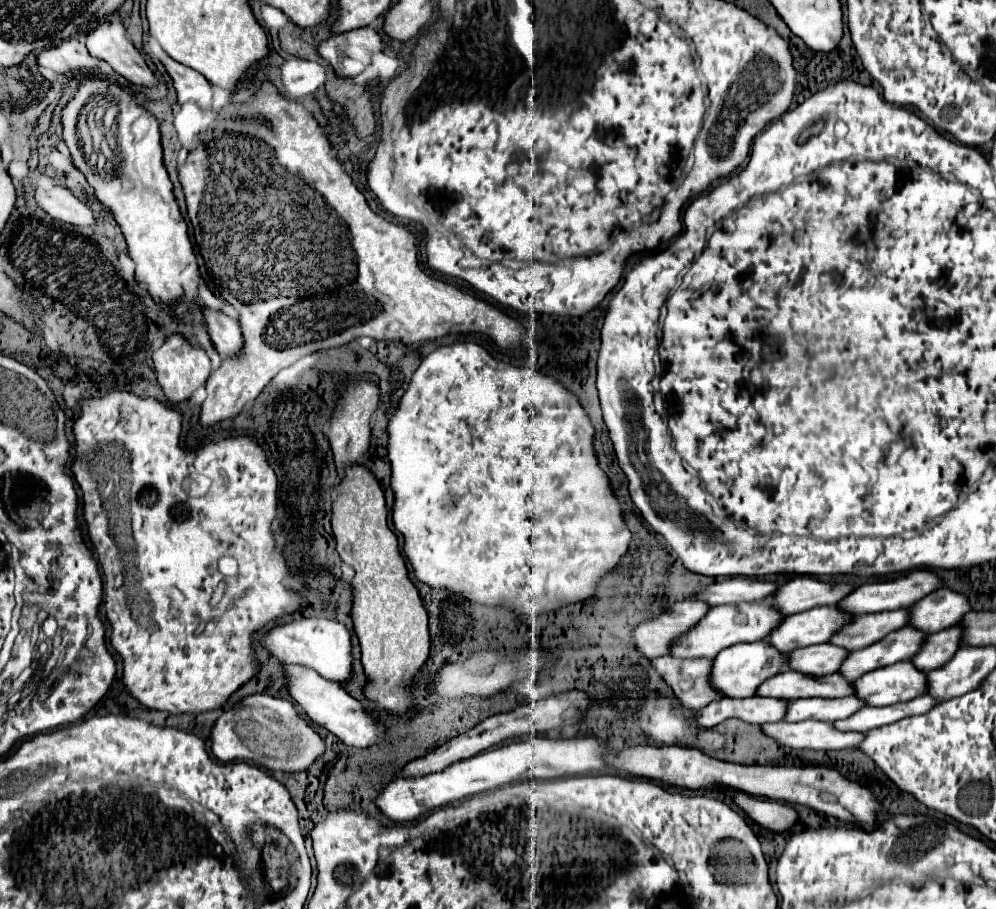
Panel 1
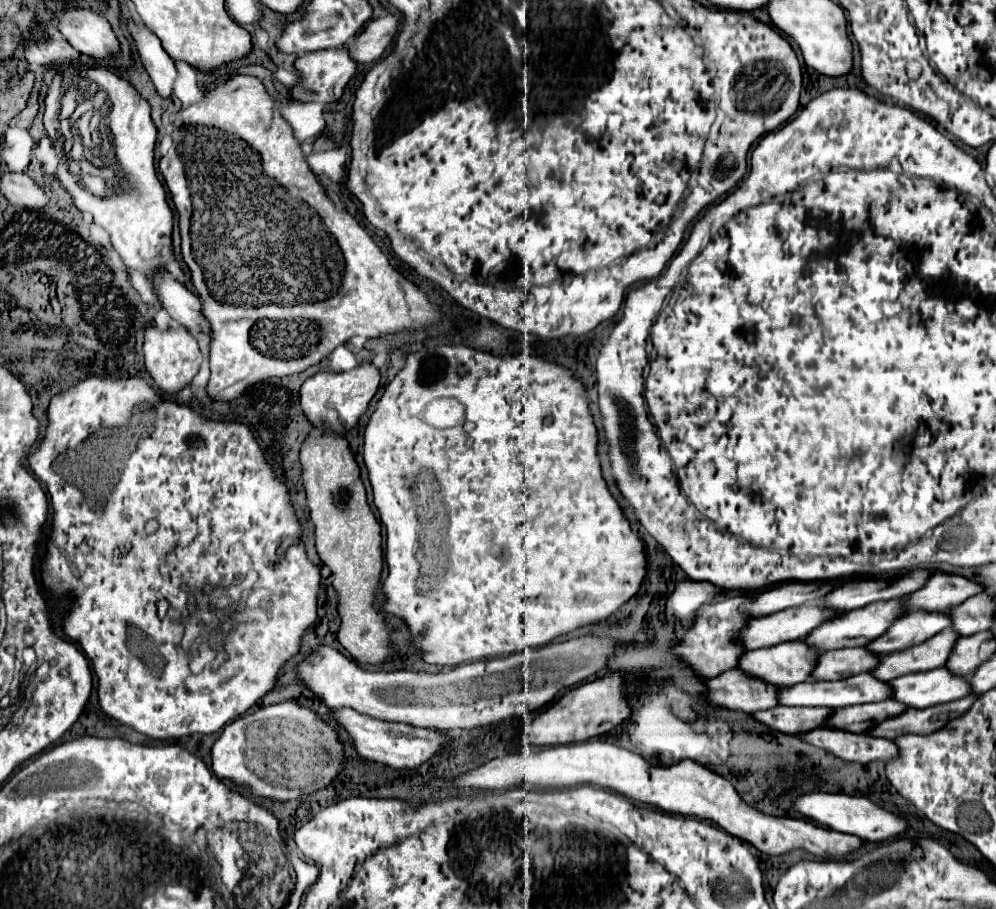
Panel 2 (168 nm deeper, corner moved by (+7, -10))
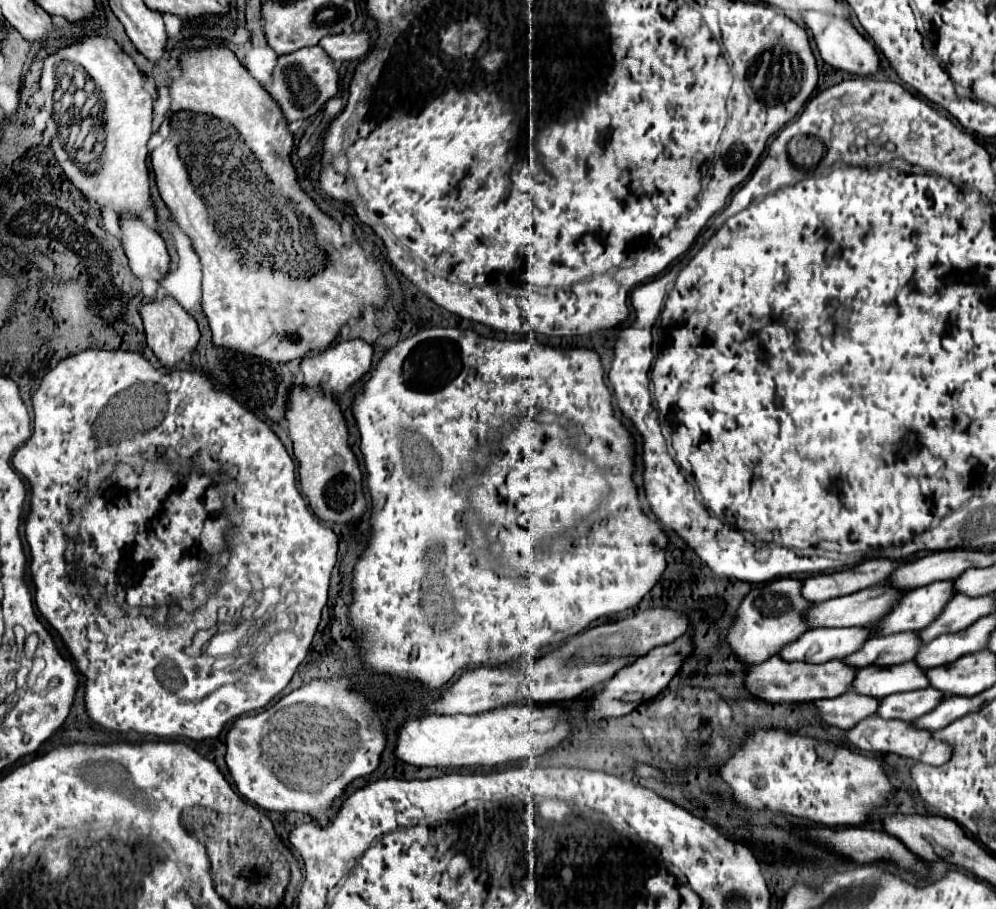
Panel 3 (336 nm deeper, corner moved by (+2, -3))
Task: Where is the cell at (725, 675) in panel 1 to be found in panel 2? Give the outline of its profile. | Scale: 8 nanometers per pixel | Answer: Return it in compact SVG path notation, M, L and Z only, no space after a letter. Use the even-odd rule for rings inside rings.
M794 640L746 652L740 658L740 668L770 684L794 686L812 674L818 656L816 650L808 650L804 642Z

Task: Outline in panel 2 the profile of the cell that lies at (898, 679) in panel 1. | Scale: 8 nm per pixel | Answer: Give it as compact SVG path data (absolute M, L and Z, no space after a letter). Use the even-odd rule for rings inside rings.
M944 668L900 676L890 686L894 690L892 698L912 708L928 708L972 694L968 690L968 678L952 678Z

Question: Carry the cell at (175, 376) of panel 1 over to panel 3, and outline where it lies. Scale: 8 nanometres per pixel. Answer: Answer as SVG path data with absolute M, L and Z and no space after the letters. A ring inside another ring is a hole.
M165 297L163 301L141 305L139 313L141 313L145 335L147 335L147 345L155 353L155 357L159 359L159 363L163 367L171 369L177 363L181 363L187 355L195 353L197 343L199 343L197 323L195 323L195 319L173 297Z

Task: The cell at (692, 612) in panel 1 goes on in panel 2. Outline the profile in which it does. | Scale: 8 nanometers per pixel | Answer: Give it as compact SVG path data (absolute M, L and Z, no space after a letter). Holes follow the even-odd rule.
M736 596L720 604L702 606L696 616L696 624L686 632L682 644L674 648L674 654L684 662L688 662L700 676L714 678L716 674L734 670L736 662L740 660L740 654L746 652L746 650L740 650L740 646L736 646L736 630L744 622L750 622L752 618L744 618L744 614L740 614L740 602L748 602L748 596Z

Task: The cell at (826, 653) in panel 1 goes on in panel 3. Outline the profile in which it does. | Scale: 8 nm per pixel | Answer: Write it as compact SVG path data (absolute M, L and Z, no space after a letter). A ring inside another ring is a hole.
M905 631L905 635L889 635L889 637L871 637L867 639L861 649L853 655L847 655L843 661L851 667L867 667L867 665L899 665L905 661L913 661L917 653L917 633Z

